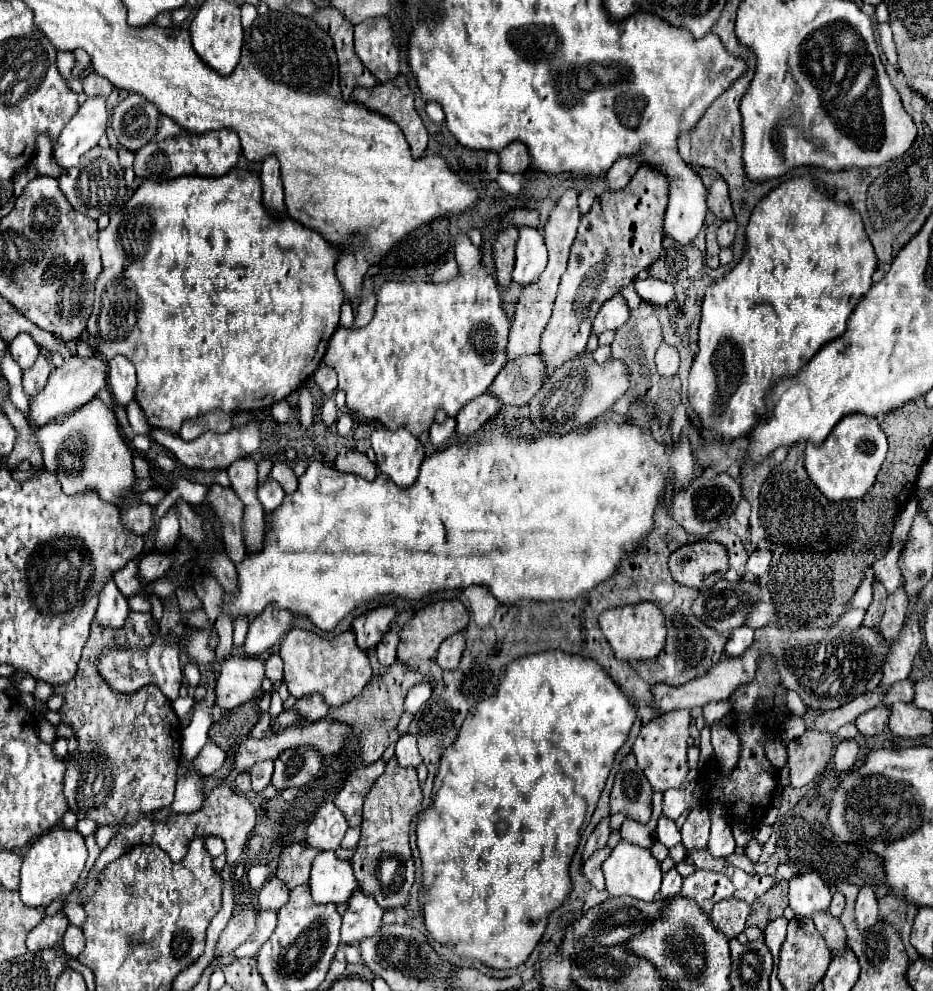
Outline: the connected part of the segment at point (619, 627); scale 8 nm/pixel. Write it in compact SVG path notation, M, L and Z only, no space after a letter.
M652 602L612 608L600 614L600 628L606 634L616 658L620 660L650 660L656 658L666 642L666 620L662 610Z

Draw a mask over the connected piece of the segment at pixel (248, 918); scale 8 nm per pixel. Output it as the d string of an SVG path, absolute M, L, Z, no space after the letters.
M246 906L242 910L236 910L234 916L230 918L228 926L224 928L224 932L220 934L220 940L216 944L216 956L228 956L232 954L240 944L244 944L254 928L256 928L256 920L258 920L258 910L252 906Z

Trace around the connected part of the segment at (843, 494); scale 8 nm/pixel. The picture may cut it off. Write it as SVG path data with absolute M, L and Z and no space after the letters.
M850 414L844 416L826 442L822 446L806 444L804 452L804 466L810 474L810 480L814 480L816 488L828 498L828 500L850 500L850 498L862 498L868 488L874 484L876 474L886 458L886 436L880 430L876 418L864 416L864 414Z

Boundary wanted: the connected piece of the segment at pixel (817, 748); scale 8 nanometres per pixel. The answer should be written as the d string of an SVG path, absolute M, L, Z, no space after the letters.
M808 728L800 738L788 744L790 788L806 786L818 772L822 772L832 758L832 736Z

